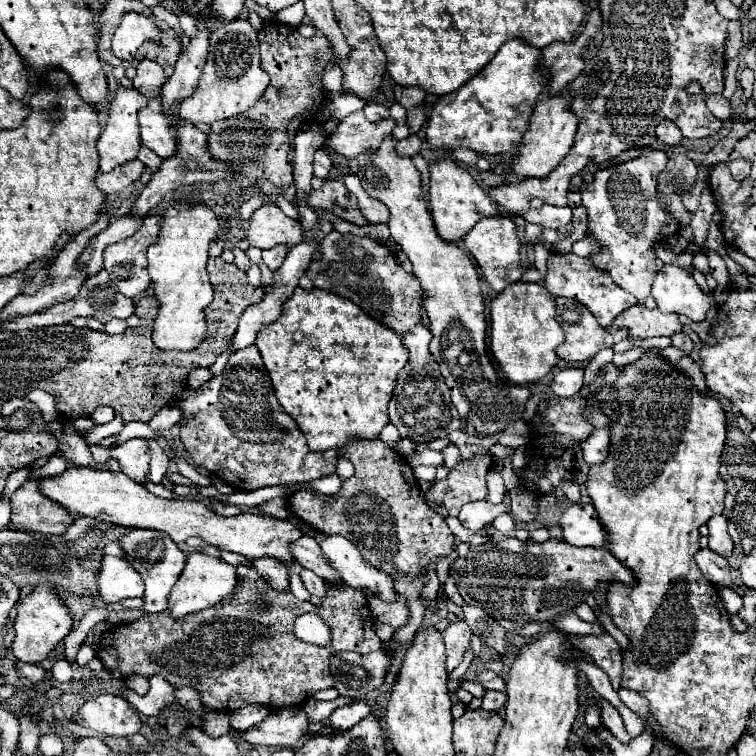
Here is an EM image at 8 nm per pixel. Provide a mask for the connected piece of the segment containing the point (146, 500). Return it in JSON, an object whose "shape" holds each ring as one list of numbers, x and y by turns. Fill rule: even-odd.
{"shape":[[71,467,71,469,65,469,61,475,45,477,41,481,41,491,49,499,65,505,65,509,71,511,73,515,87,515,97,521,121,525,121,527,143,527,143,529,167,531,175,543,183,543,187,541,187,537,199,537,207,541,209,545,215,545,233,553,241,553,247,559,269,555,269,557,277,557,283,563,291,561,293,555,289,553,287,543,301,537,301,529,289,519,273,519,273,517,255,515,255,513,223,517,207,509,197,499,157,497,121,471,115,473,115,471,97,471,89,467]]}

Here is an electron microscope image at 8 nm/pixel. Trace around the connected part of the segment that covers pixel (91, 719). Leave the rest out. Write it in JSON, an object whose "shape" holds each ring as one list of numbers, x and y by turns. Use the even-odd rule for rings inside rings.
{"shape":[[112,694,87,701,75,715,75,721,109,737,129,737,141,729,139,713,123,697]]}

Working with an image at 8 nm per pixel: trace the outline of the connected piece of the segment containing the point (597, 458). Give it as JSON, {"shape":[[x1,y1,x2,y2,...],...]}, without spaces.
{"shape":[[593,429,587,439,581,441,581,451,585,463,601,463,607,457,609,449,609,431,607,429]]}

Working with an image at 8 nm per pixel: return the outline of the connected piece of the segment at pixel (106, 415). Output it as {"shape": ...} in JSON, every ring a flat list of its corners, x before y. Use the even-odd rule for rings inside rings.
{"shape":[[99,407,99,409,91,415,91,421,93,421,95,425,105,425,105,423,113,421,113,417,115,417,115,411,113,411,113,409,109,409,109,407]]}

